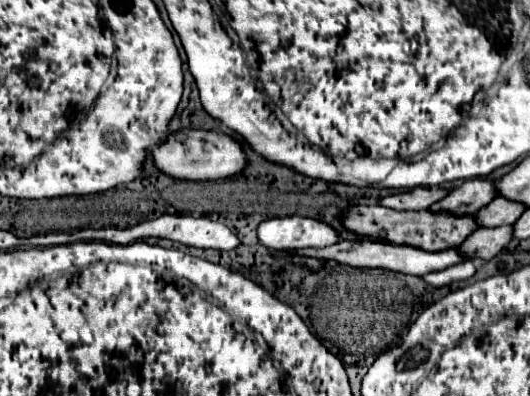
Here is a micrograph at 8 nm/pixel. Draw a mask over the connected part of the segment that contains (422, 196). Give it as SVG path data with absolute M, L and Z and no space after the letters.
M415 187L411 191L395 193L385 199L381 199L381 205L397 209L397 211L419 211L419 209L429 209L437 201L441 201L449 191L441 187Z

